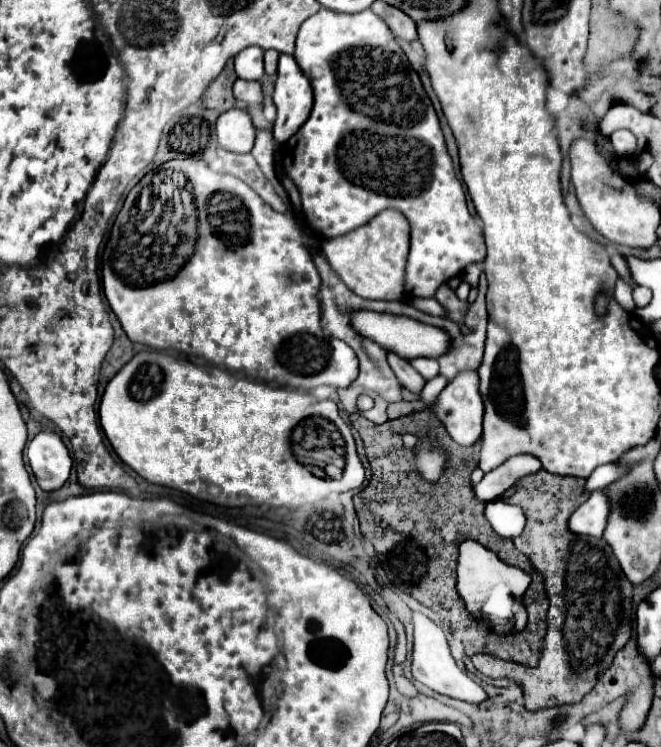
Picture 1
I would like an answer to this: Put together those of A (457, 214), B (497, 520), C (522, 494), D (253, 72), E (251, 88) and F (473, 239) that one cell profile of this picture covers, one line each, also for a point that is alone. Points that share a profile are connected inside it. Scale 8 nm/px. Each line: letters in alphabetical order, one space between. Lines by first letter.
A F
B
C
D
E

